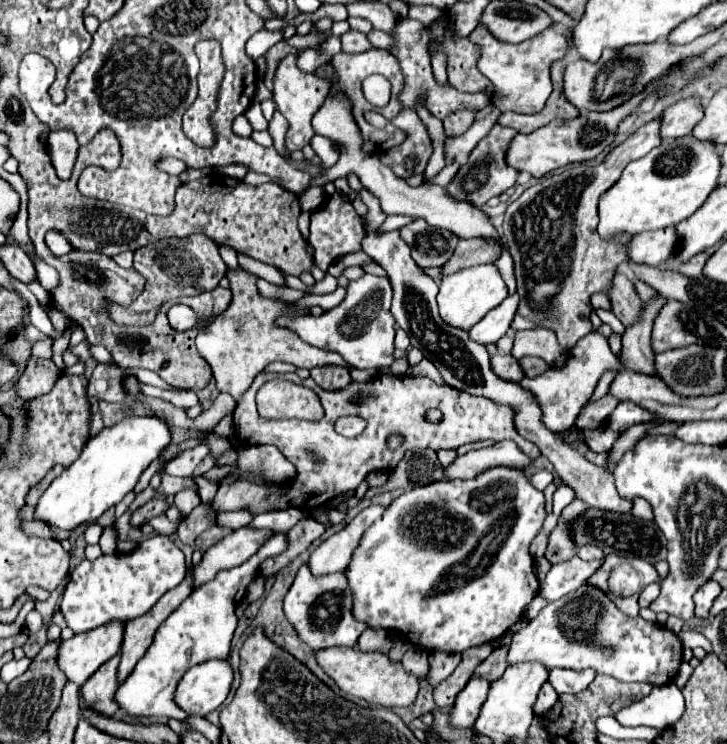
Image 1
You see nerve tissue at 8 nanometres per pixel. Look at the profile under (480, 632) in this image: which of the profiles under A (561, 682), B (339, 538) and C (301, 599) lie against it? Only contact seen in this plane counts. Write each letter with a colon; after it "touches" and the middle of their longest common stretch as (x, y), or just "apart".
A: apart
B: touches (361, 538)
C: touches (352, 601)

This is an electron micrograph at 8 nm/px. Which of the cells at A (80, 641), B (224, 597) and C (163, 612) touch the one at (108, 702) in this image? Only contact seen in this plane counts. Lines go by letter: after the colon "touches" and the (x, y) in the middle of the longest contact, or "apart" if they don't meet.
A: touches (99, 667)
B: touches (115, 698)
C: touches (117, 668)

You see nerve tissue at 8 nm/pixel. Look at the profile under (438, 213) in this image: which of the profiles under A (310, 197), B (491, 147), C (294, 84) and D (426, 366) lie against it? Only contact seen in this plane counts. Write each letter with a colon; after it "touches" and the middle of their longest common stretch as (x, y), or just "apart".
A: touches (315, 185)
B: touches (460, 200)
C: touches (322, 101)
D: apart

